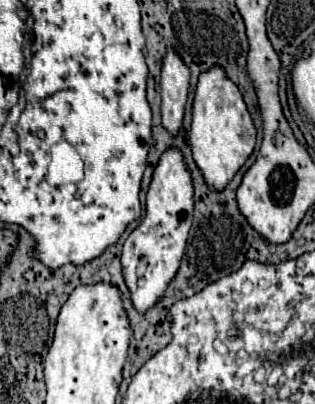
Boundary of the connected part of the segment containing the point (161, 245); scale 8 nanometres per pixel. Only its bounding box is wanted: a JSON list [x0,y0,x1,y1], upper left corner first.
[120,150,192,314]

